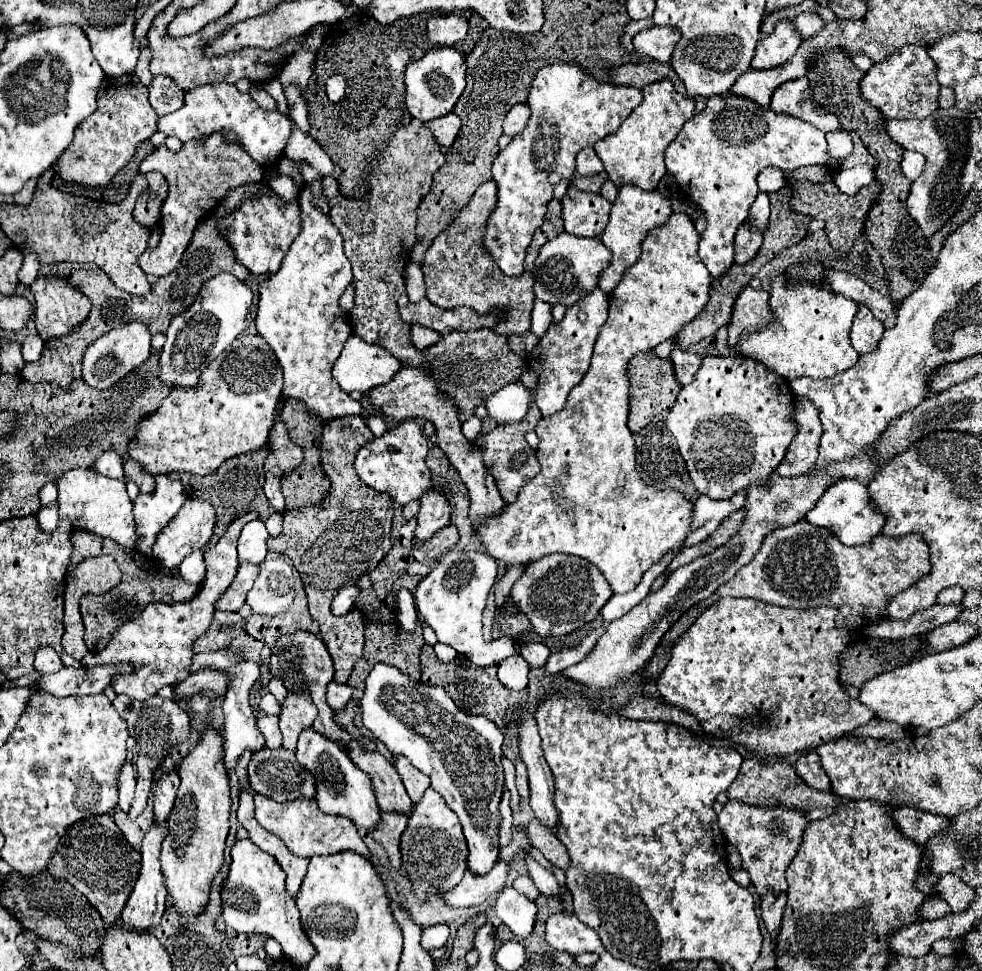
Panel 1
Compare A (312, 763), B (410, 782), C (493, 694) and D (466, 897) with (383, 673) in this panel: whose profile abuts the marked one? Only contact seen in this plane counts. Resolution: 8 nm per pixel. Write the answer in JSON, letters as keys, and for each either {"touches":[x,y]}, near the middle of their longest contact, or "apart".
{"A":"apart","B":{"touches":[415,767]},"C":{"touches":[458,706]},"D":{"touches":[486,873]}}

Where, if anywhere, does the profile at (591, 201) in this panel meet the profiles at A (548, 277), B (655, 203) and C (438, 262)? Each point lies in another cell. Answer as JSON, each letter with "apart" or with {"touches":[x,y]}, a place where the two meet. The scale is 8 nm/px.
{"A":{"touches":[580,236]},"B":{"touches":[608,220]},"C":{"touches":[562,217]}}

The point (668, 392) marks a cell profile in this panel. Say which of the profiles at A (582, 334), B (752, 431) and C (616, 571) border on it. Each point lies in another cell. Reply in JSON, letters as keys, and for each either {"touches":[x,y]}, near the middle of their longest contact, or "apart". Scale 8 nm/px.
{"A":"apart","B":{"touches":[676,399]},"C":{"touches":[629,388]}}

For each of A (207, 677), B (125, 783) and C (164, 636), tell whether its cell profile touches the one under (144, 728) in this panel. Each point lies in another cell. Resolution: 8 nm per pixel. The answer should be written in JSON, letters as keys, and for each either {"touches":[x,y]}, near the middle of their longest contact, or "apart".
{"A":{"touches":[177,702]},"B":{"touches":[132,797]},"C":{"touches":[136,698]}}

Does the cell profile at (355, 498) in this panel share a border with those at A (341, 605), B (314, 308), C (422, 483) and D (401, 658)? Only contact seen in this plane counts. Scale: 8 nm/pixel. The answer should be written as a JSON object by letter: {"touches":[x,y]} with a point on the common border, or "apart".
{"A":{"touches":[334,597]},"B":{"touches":[340,417]},"C":{"touches":[361,480]},"D":{"touches":[362,652]}}

